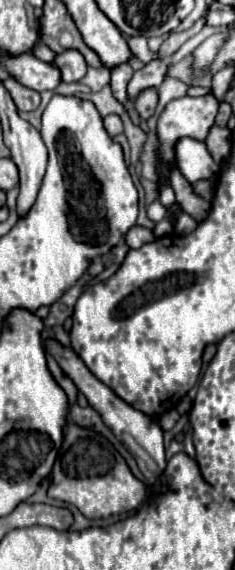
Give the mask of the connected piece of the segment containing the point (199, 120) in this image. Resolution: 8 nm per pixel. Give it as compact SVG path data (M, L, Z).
M213 94L199 96L199 98L179 98L171 100L157 124L159 130L159 140L163 144L163 156L161 164L163 170L173 162L173 144L183 138L195 138L195 140L205 140L209 128L215 122L215 114L219 108L219 100Z

